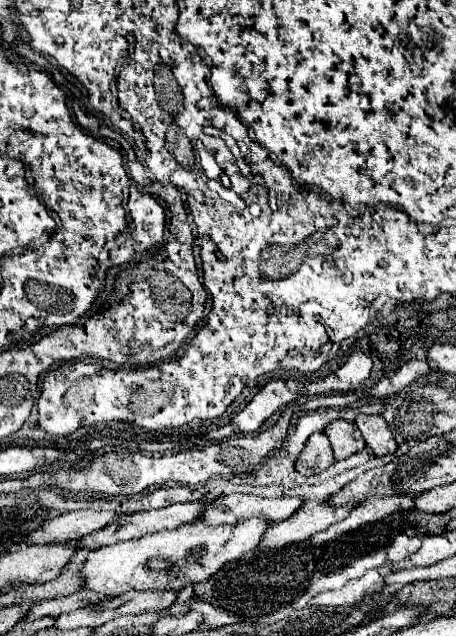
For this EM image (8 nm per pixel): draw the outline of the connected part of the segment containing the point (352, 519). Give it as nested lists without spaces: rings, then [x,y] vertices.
[[[395,495],[395,497],[385,497],[385,499],[369,499],[365,503],[361,503],[359,507],[355,507],[343,521],[331,525],[327,531],[323,533],[317,533],[313,535],[313,539],[309,541],[309,547],[321,547],[349,531],[355,531],[359,529],[361,525],[367,525],[367,523],[375,523],[391,513],[397,513],[397,511],[407,511],[411,509],[413,503],[411,503],[411,495]]]

